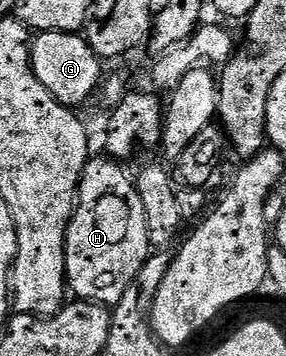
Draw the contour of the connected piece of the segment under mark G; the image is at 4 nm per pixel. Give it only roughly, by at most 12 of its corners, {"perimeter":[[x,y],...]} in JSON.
{"perimeter":[[40,32],[32,66],[74,110],[103,83],[85,35]]}

